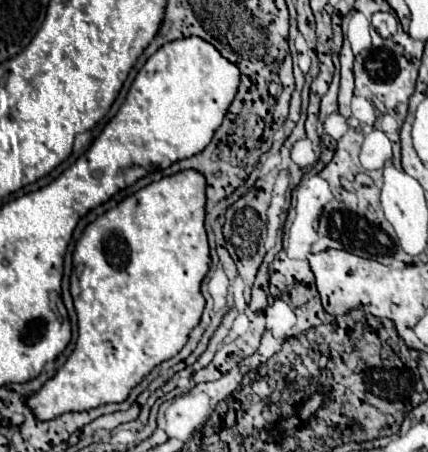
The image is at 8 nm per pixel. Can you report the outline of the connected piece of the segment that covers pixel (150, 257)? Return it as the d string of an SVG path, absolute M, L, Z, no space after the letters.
M186 169L138 189L86 225L74 249L74 271L70 277L70 293L78 313L78 345L54 379L28 399L30 409L40 421L50 421L68 411L88 411L104 403L124 401L144 375L184 347L188 333L200 323L206 305L200 291L200 283L210 269L204 203L204 175Z

